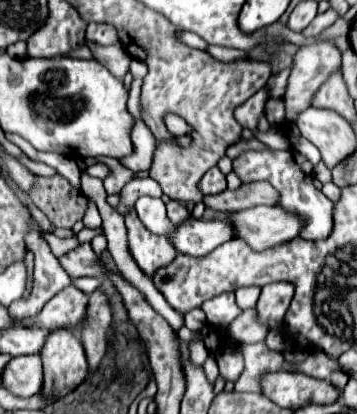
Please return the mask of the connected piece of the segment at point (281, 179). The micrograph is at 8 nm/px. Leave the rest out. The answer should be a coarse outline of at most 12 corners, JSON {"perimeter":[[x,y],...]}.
{"perimeter":[[295,150],[243,152],[241,182],[267,180],[279,206],[309,216],[301,238],[333,232],[333,202]]}

